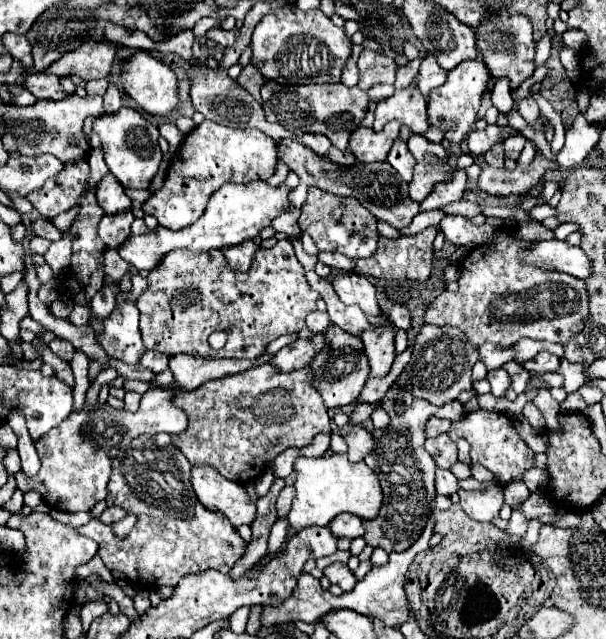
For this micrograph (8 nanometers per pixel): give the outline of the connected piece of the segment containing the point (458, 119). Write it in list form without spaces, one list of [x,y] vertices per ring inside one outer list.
[[[480,60],[462,62],[460,66],[450,70],[446,82],[434,88],[428,96],[428,124],[440,128],[444,132],[444,138],[450,140],[452,144],[460,144],[462,140],[466,140],[468,132],[474,128],[486,84],[488,84],[488,70],[484,70],[484,64]]]

